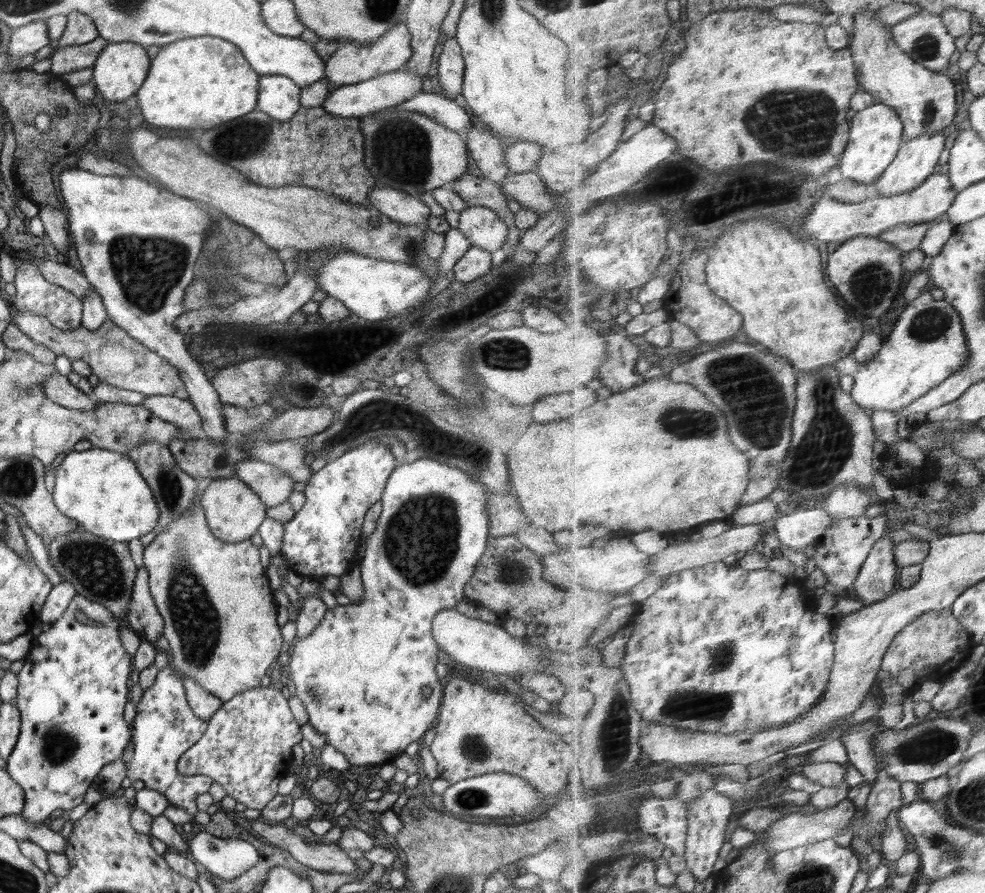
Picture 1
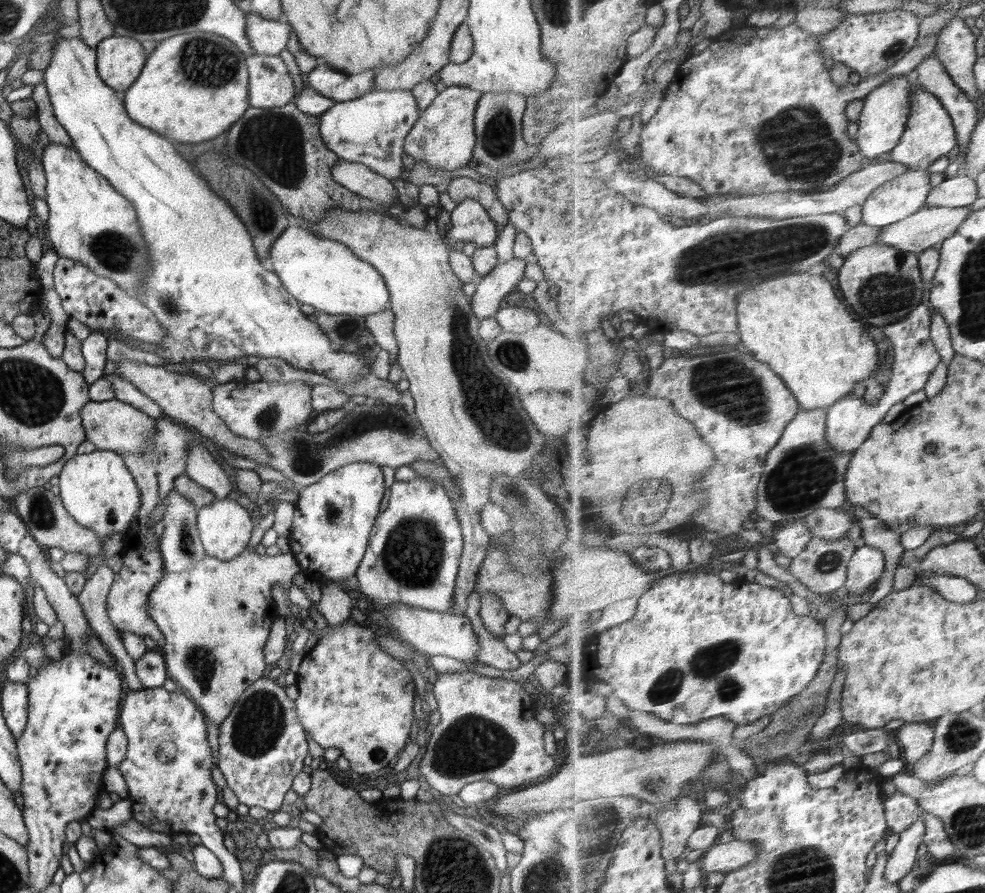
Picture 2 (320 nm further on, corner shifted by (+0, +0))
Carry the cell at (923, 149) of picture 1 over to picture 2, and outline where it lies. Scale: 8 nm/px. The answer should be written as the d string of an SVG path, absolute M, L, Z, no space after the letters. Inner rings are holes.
M908 168L906 175L888 182L876 190L867 203L863 205L863 222L870 226L887 227L921 212L927 206L928 198L933 190L930 185L930 174L928 173L930 172L927 169Z

